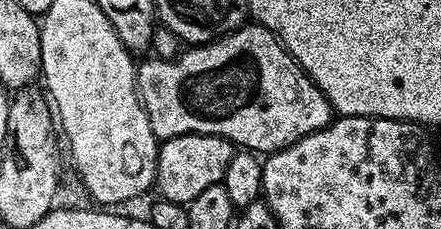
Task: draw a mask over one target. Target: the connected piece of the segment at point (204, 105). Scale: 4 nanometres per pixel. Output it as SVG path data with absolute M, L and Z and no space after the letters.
M247 24L239 30L234 30L231 34L225 34L223 38L216 38L213 42L204 42L191 45L183 49L182 53L176 58L164 60L163 58L147 57L147 62L139 61L136 66L136 77L138 80L138 98L142 101L142 106L146 109L148 124L152 124L152 132L159 140L172 137L180 137L185 134L219 134L222 138L227 138L233 142L235 147L251 151L259 156L269 156L296 144L304 136L324 128L332 120L330 102L320 92L320 88L312 81L304 71L302 65L291 56L290 51L278 41L277 34L261 24Z

